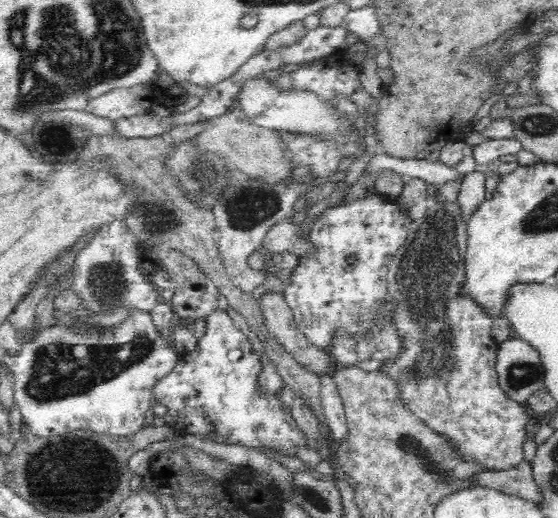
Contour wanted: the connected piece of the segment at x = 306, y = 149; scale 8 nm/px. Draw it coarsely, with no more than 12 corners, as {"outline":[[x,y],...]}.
{"outline":[[278,131],[296,167],[312,177],[338,171],[344,155],[331,141]]}

